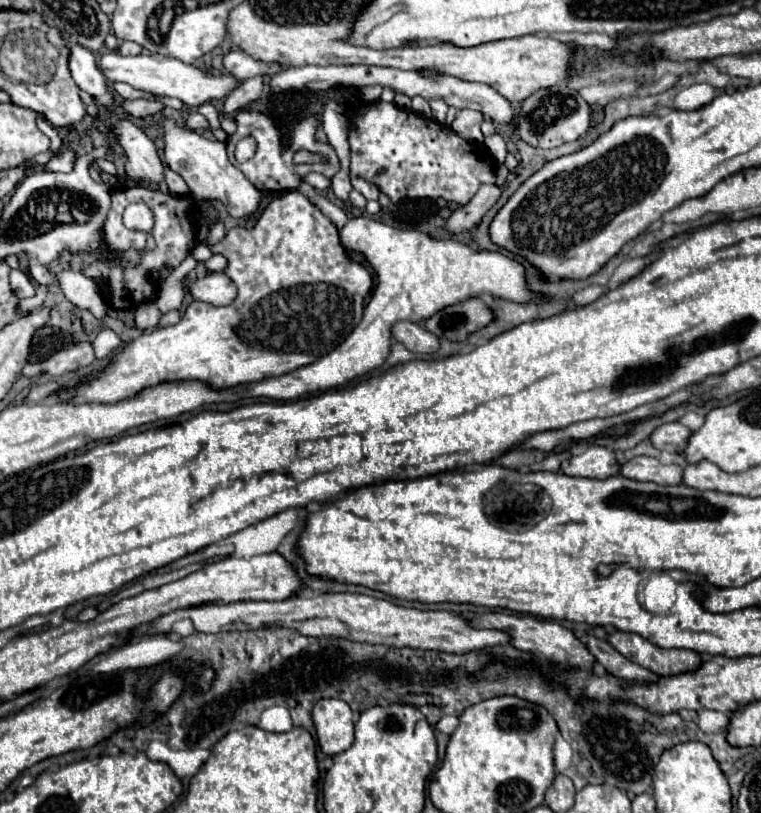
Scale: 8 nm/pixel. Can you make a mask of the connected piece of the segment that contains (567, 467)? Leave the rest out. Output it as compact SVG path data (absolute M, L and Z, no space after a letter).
M589 445L581 455L573 455L571 459L561 463L561 473L569 477L591 477L605 479L621 473L621 465L615 453L603 445Z

